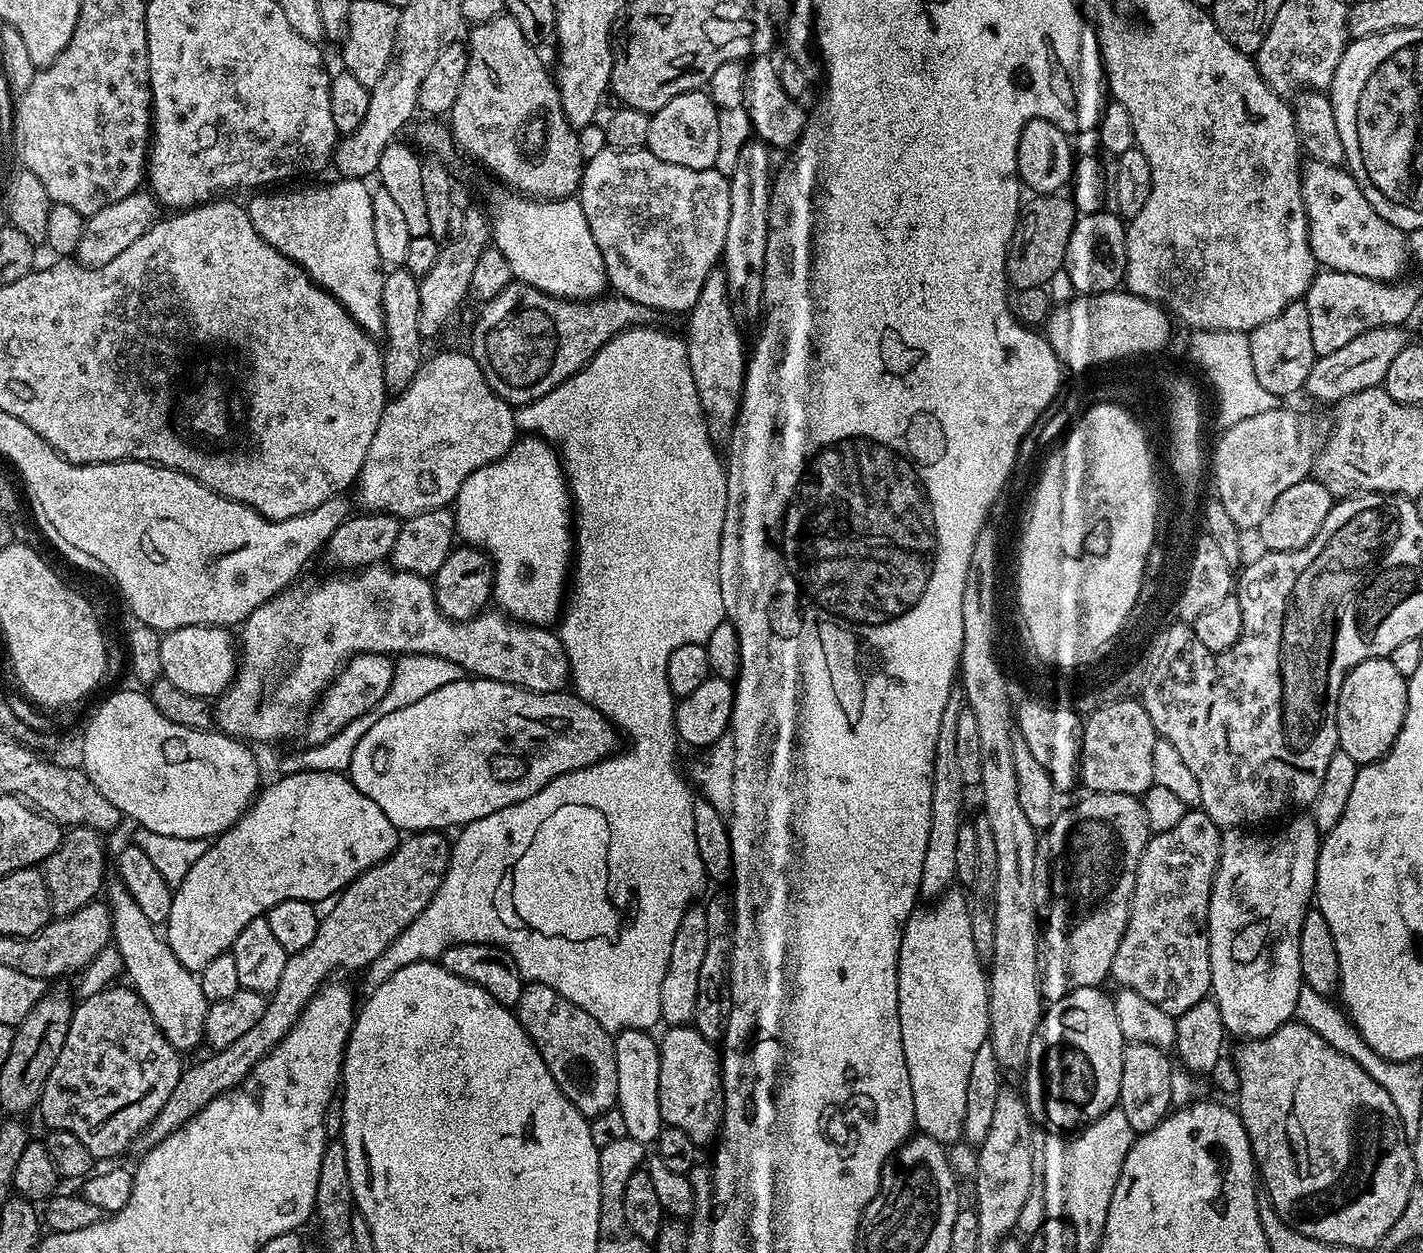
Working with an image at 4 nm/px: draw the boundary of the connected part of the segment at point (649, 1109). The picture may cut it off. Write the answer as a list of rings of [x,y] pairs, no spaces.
[[[628,1028],[613,1039],[615,1046],[615,1068],[618,1070],[616,1108],[621,1112],[626,1125],[626,1135],[645,1146],[655,1143],[664,1127],[658,1102],[658,1066],[660,1049],[657,1039],[649,1031]]]

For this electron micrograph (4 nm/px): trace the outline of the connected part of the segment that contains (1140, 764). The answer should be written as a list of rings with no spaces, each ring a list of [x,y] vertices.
[[[1136,698],[1114,701],[1112,704],[1101,703],[1082,724],[1082,759],[1078,769],[1089,793],[1117,792],[1143,797],[1144,791],[1154,783],[1154,746],[1158,739],[1154,726],[1150,722],[1150,714],[1146,714],[1143,703]]]

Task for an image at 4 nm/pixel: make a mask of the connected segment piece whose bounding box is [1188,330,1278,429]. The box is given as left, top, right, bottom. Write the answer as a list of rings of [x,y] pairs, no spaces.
[[[1196,330],[1191,335],[1188,356],[1204,371],[1209,386],[1216,391],[1216,416],[1220,419],[1221,429],[1243,422],[1245,418],[1254,418],[1254,414],[1266,414],[1266,410],[1277,407],[1278,397],[1270,394],[1270,390],[1258,382],[1258,374],[1254,374],[1254,358],[1250,358],[1250,342],[1245,333]]]

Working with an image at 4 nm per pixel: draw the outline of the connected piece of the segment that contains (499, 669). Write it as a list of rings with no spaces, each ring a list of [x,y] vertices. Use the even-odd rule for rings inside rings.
[[[384,562],[369,564],[359,570],[349,571],[347,574],[332,574],[325,580],[320,580],[317,584],[300,584],[293,583],[284,589],[274,598],[262,602],[244,620],[244,623],[238,628],[238,663],[236,665],[236,676],[229,684],[228,689],[221,692],[214,704],[214,724],[219,731],[225,736],[235,736],[237,740],[253,742],[257,740],[260,744],[268,744],[271,740],[284,740],[287,736],[292,736],[305,727],[308,715],[312,713],[319,700],[321,690],[332,683],[336,673],[352,659],[353,656],[361,656],[363,652],[382,652],[385,654],[418,654],[418,655],[436,655],[450,662],[457,663],[464,668],[465,673],[471,674],[476,678],[485,680],[497,680],[513,684],[519,688],[525,688],[531,692],[559,692],[569,683],[570,673],[568,671],[568,659],[566,650],[562,646],[559,635],[555,631],[549,630],[544,626],[526,624],[518,620],[509,618],[505,613],[499,610],[485,610],[473,620],[452,620],[449,616],[444,616],[440,612],[440,607],[436,601],[436,590],[433,581],[427,576],[419,576],[413,572],[402,572],[399,568],[393,568]]]

